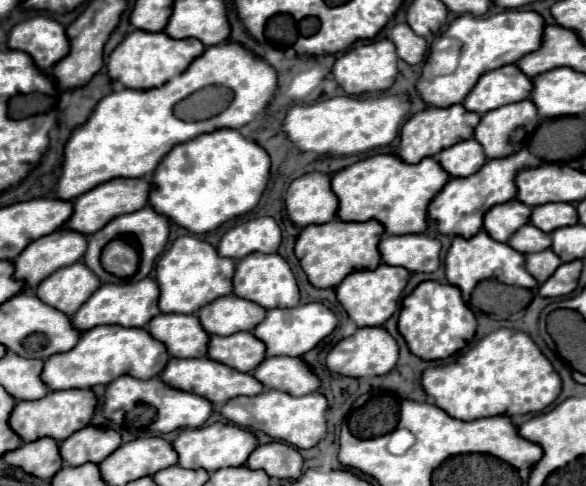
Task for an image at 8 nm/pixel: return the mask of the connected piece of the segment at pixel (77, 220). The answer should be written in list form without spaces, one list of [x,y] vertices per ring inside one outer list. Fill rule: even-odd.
[[[112,179],[108,183],[102,183],[94,191],[88,191],[80,195],[78,199],[74,199],[74,213],[68,219],[66,227],[84,235],[92,235],[98,229],[102,229],[108,221],[112,221],[114,217],[124,215],[124,213],[134,213],[146,207],[148,195],[152,189],[154,189],[152,181],[144,181],[144,179]]]

